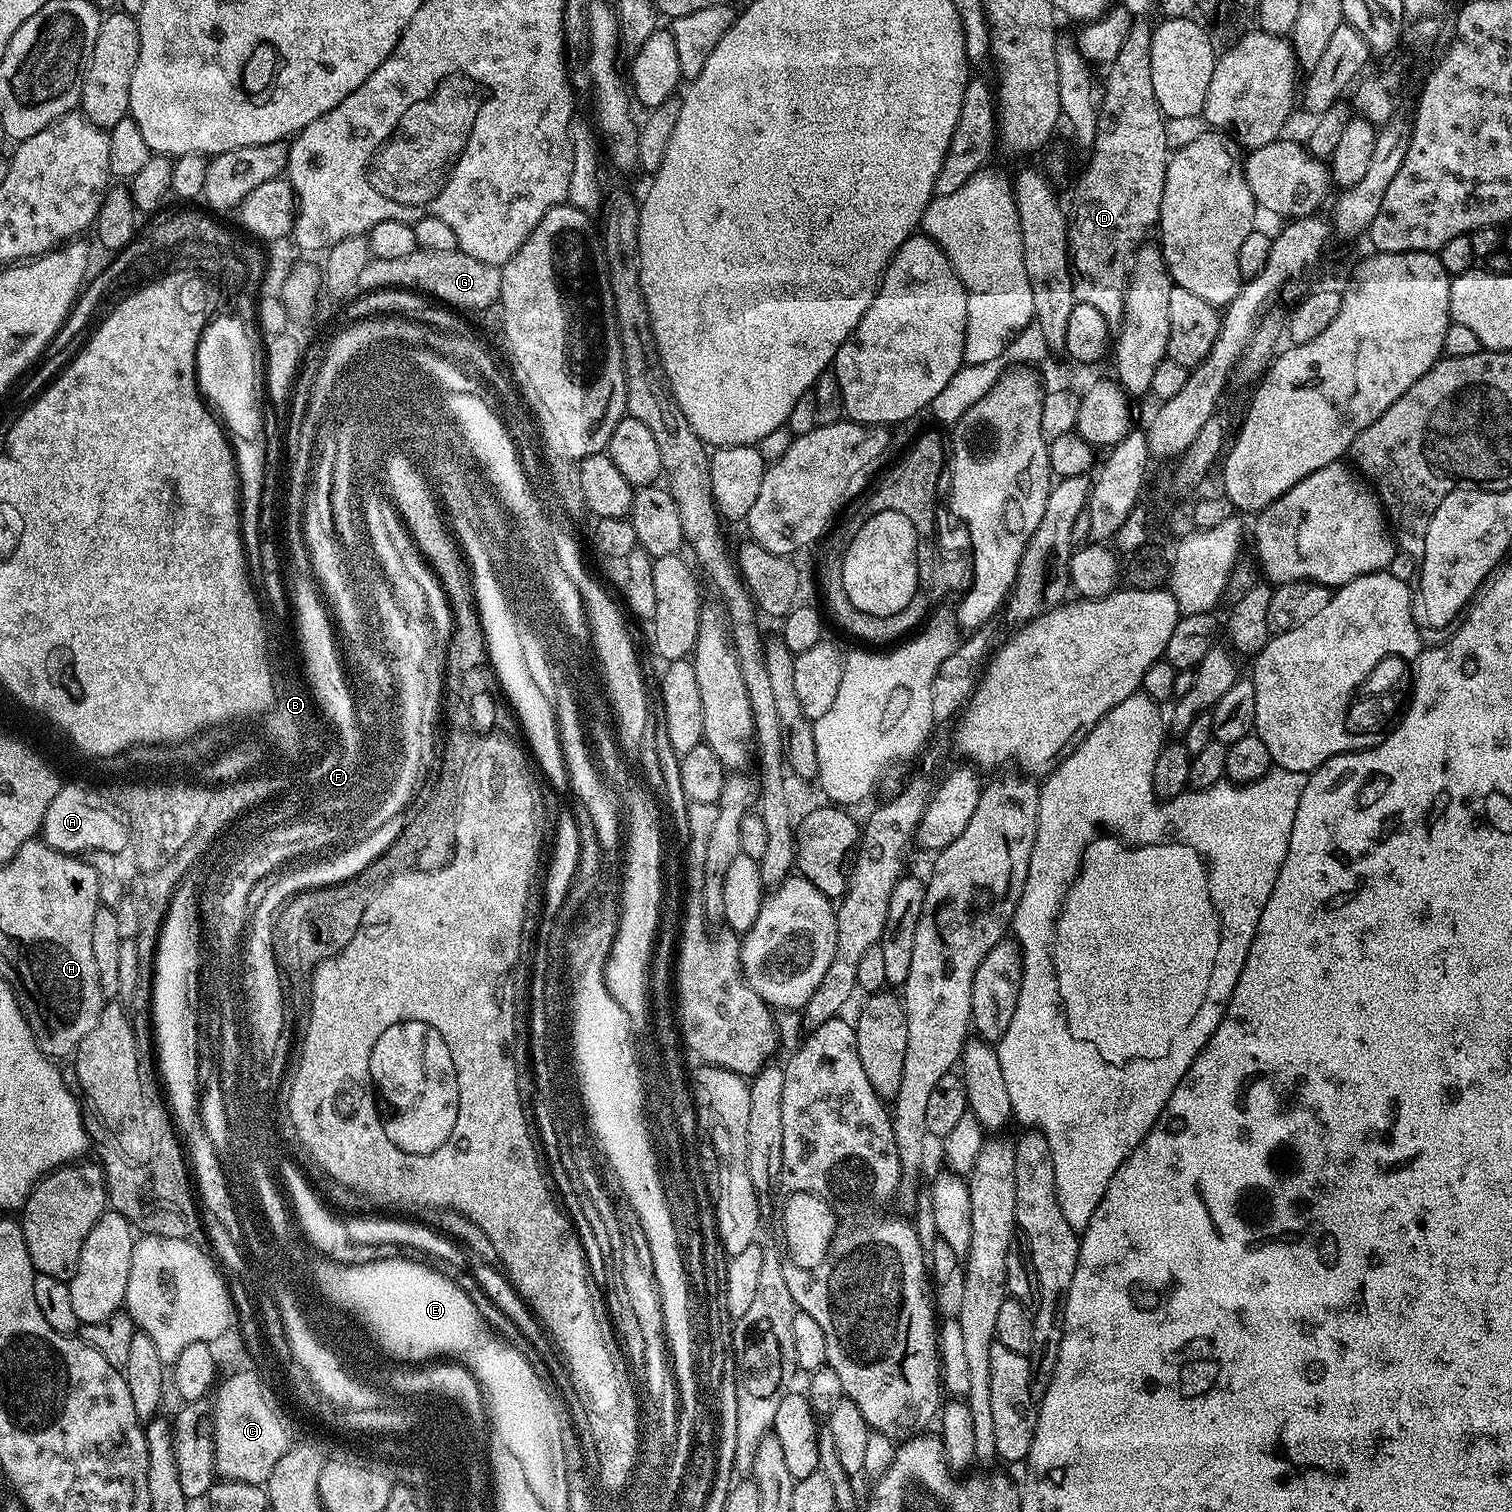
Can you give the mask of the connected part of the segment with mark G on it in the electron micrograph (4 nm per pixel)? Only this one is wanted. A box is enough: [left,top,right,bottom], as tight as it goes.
[354,248,503,314]

